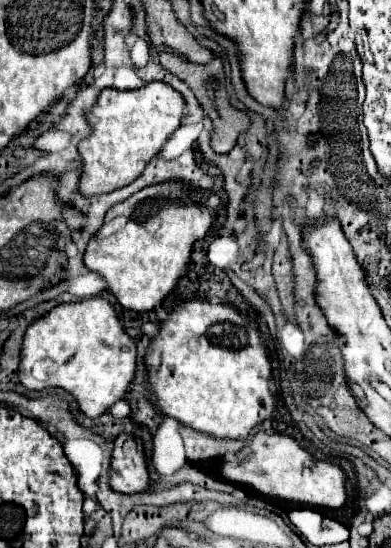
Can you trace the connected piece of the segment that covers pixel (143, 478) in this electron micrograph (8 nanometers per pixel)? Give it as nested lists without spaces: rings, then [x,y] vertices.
[[[120,434],[114,440],[110,486],[122,494],[146,492],[150,488],[150,472],[140,438]]]

